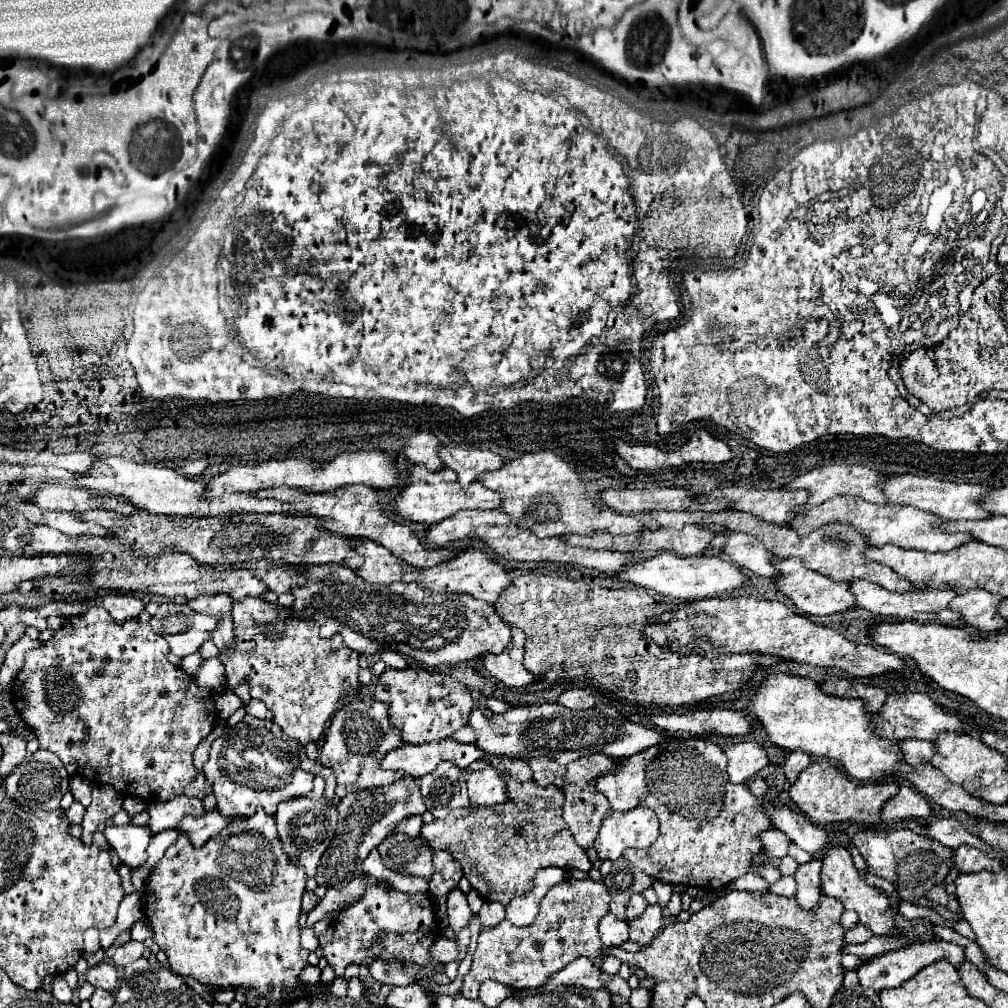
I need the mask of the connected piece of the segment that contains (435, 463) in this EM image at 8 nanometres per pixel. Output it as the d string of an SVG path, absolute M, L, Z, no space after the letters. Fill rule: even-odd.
M418 432L404 446L404 454L408 456L408 460L412 464L424 464L428 470L436 472L436 470L444 468L444 462L438 456L440 448L442 448L442 444L438 442L438 438L434 434L430 434L430 432Z

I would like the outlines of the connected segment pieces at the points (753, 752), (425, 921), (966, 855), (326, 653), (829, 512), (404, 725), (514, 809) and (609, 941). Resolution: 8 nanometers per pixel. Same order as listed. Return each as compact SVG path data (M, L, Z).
M738 742L724 750L728 758L728 776L730 782L746 782L752 774L760 772L770 764L768 754L756 742Z
M364 876L366 892L358 902L344 908L338 920L328 928L324 936L320 936L320 946L324 950L324 958L334 968L336 976L342 976L348 964L370 964L376 956L384 960L400 960L400 962L434 962L428 954L430 944L438 936L436 918L432 914L432 898L426 892L406 894L384 884L378 884L376 878Z
M960 846L954 850L954 864L958 868L958 872L968 874L968 872L980 872L980 870L994 870L992 860L984 858L984 854L980 854L980 850L972 848L972 846Z
M246 598L242 602L234 602L232 620L234 620L236 646L228 652L218 654L220 662L226 668L228 688L234 690L246 682L250 686L250 696L266 704L266 708L274 714L274 724L282 726L286 738L298 740L300 744L316 742L324 734L330 716L338 710L338 700L342 690L360 686L358 652L350 650L340 636L334 636L330 640L320 640L318 626L314 620L294 618L292 614L288 614L288 608L268 604L262 598Z
M836 496L832 500L822 502L820 506L814 506L810 510L800 508L796 510L802 516L798 516L796 520L790 522L792 528L798 530L798 534L808 534L812 528L816 526L824 526L824 524L832 524L832 522L850 522L854 524L868 540L872 546L884 546L884 544L896 544L900 548L910 548L910 550L926 550L926 552L948 552L956 546L962 546L972 538L972 534L968 532L958 532L958 534L950 534L940 530L940 522L942 518L938 514L926 512L926 510L918 510L914 506L892 506L892 504L872 504L862 500L860 496Z
M388 668L374 686L374 694L378 700L390 704L390 720L396 728L402 730L402 738L408 744L426 744L440 742L452 736L458 728L468 722L468 716L474 708L472 694L468 688L454 680L448 674L428 672L428 670L392 670Z
M508 780L508 792L510 792L510 802L500 804L500 806L480 806L480 808L456 808L452 810L444 819L435 819L430 824L422 826L420 836L434 846L434 850L446 850L450 852L464 868L464 876L468 878L470 886L478 890L478 894L486 902L500 902L508 904L512 896L516 894L526 894L532 886L530 880L534 878L534 872L546 866L558 866L564 870L582 870L590 872L592 862L586 854L584 848L580 848L572 832L568 830L566 822L562 820L562 804L564 804L564 794L556 786L546 786L540 788L536 782L512 782Z
M606 914L598 924L598 932L604 946L622 946L622 942L628 940L628 922Z

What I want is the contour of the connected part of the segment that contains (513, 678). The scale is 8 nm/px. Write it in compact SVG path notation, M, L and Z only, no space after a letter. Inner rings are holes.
M511 626L510 630L512 636L510 648L504 650L502 654L486 654L482 662L484 662L484 668L498 680L514 686L520 684L520 688L524 688L530 682L534 682L536 676L528 672L523 664L526 635L514 626Z

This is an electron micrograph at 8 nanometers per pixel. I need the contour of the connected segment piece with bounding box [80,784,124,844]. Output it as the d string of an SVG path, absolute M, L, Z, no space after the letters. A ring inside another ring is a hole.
M108 784L94 786L94 790L92 790L92 804L86 810L84 820L80 824L82 826L80 840L84 844L90 844L92 832L96 830L96 826L100 822L110 820L122 808L122 802L124 802L124 796L120 792L116 792L112 786L108 786Z

